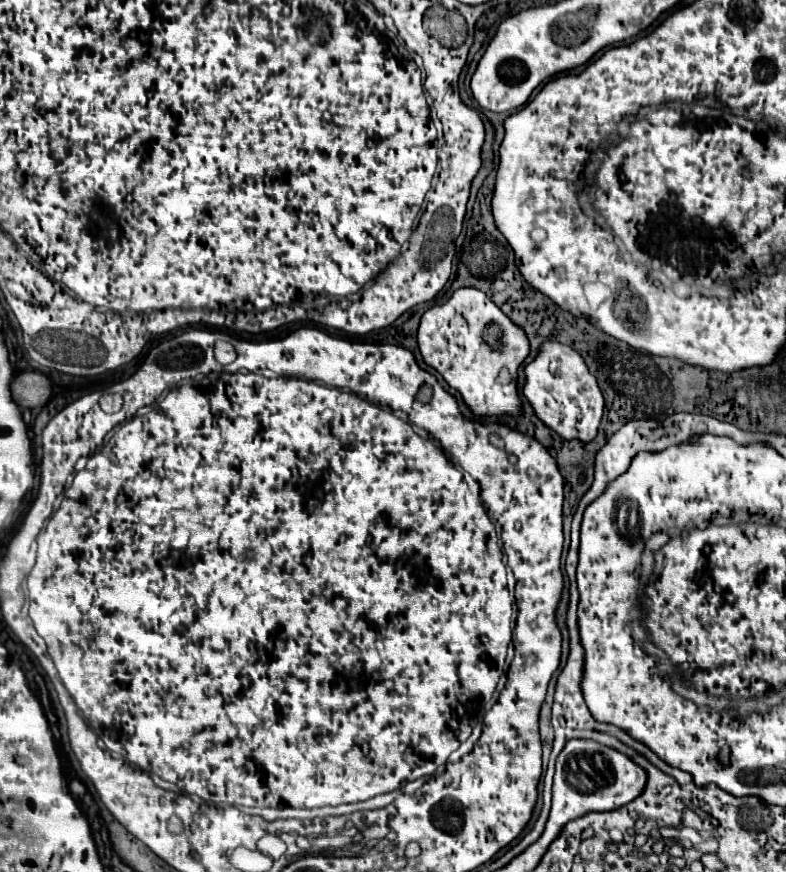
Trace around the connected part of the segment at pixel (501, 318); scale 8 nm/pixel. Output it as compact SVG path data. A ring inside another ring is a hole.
M462 287L462 289L454 291L454 295L444 305L436 305L436 307L428 309L422 315L422 321L418 327L418 345L420 345L424 361L430 367L434 367L448 381L448 385L454 387L462 395L462 399L472 409L472 413L490 415L490 417L520 413L520 399L516 395L516 373L518 373L520 363L526 359L530 345L528 345L528 339L522 333L522 329L518 329L514 323L510 323L510 319L480 289ZM488 325L496 325L500 329L500 341L494 347L486 339Z

